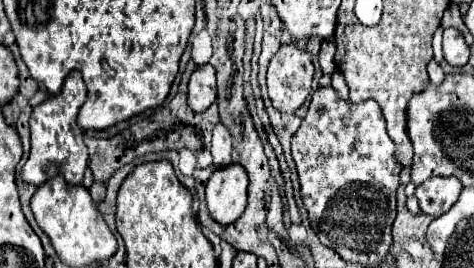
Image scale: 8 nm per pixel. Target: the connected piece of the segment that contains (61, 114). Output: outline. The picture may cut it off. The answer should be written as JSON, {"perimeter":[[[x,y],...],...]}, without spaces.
{"perimeter":[[[72,71],[62,91],[54,97],[48,97],[44,103],[40,103],[30,117],[30,131],[32,131],[32,147],[30,157],[22,167],[22,181],[40,187],[48,179],[62,175],[70,185],[82,183],[84,171],[88,167],[88,151],[82,139],[82,129],[76,123],[78,109],[86,101],[86,85],[82,81],[82,75],[78,71]]]}

